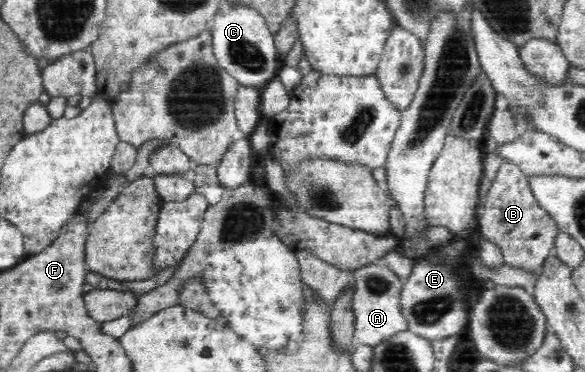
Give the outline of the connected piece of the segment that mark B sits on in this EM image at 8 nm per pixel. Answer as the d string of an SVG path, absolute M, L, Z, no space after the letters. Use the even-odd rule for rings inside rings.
M504 162L491 183L488 195L482 201L477 227L486 241L500 247L506 265L531 272L542 266L546 257L552 254L559 229L557 222L540 207L528 179L520 167Z

